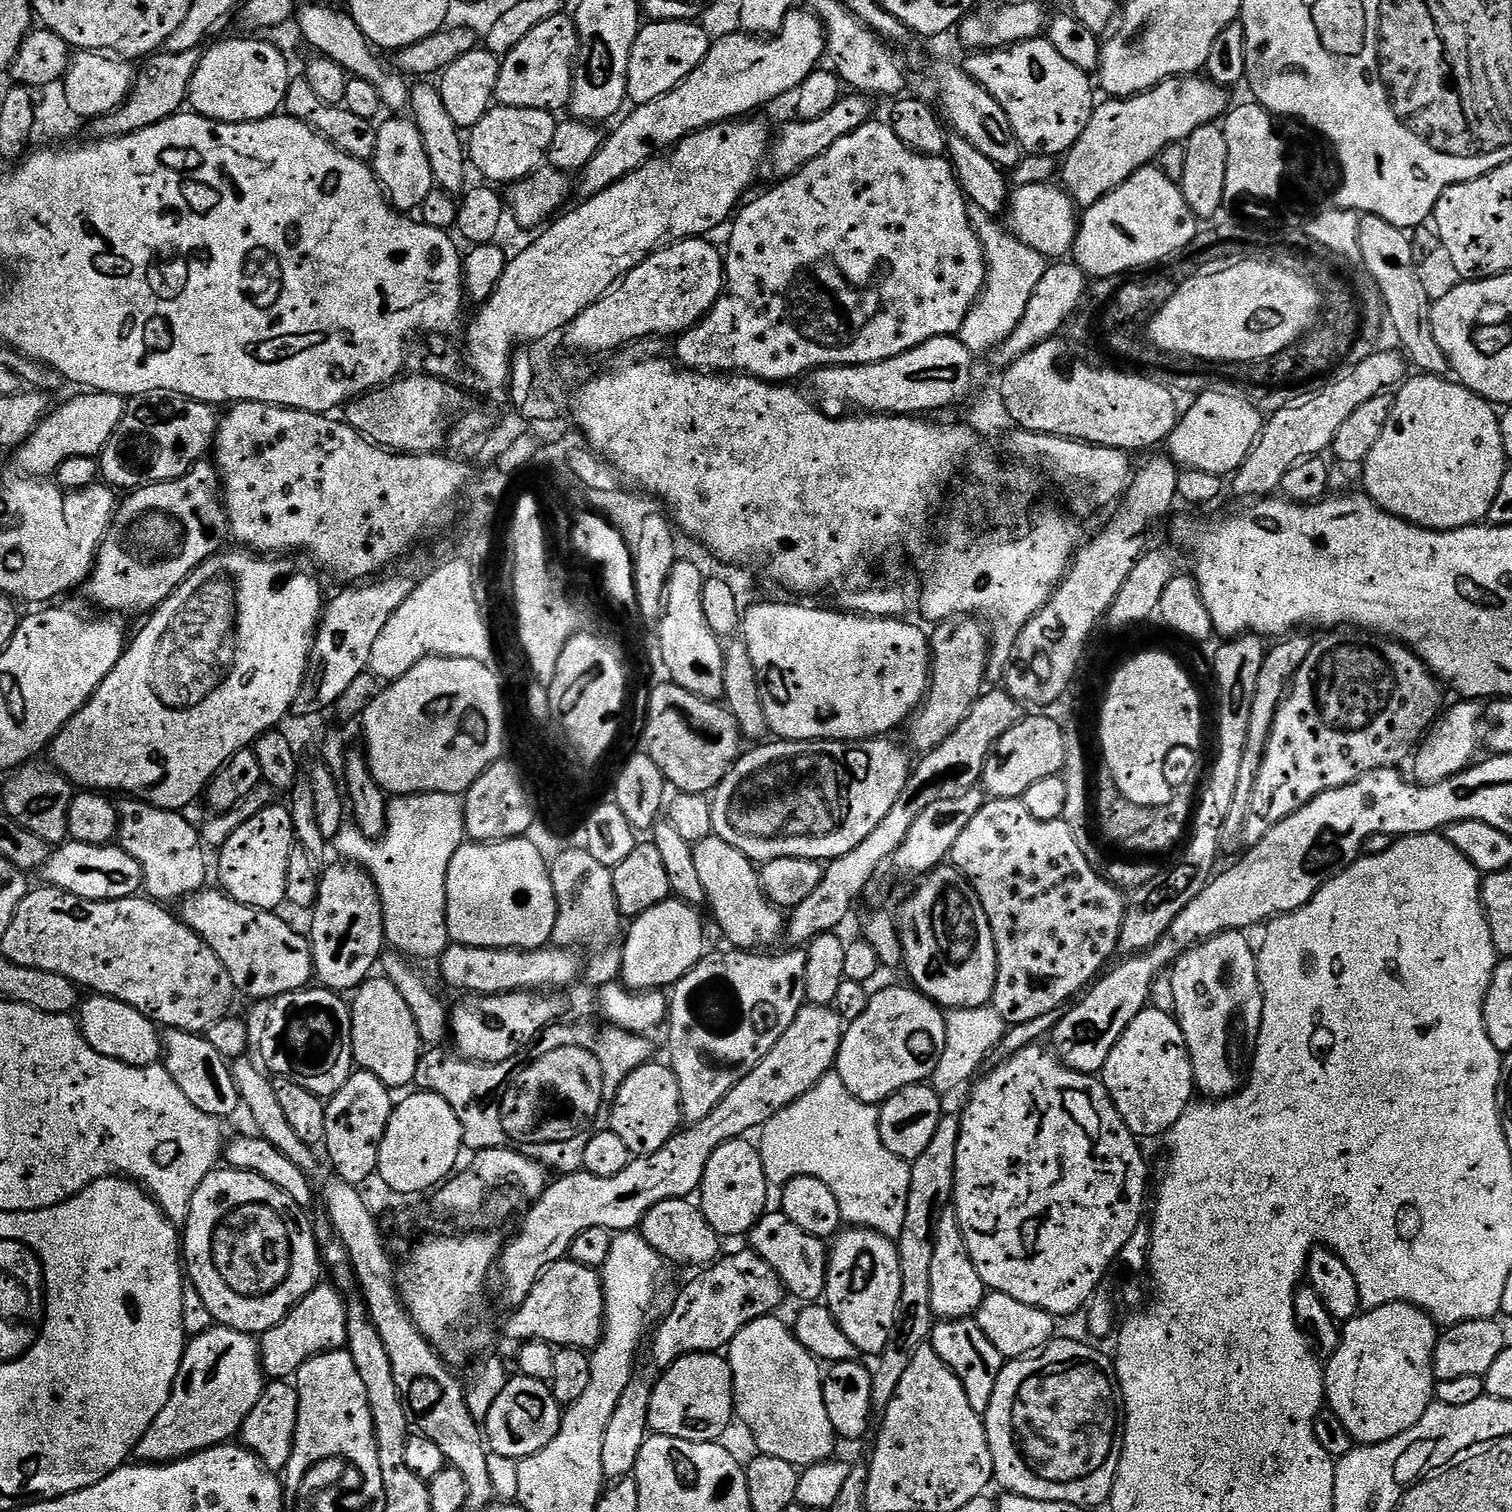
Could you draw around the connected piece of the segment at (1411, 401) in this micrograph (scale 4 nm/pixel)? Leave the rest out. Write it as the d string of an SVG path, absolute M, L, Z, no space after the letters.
M1416 374L1413 380L1405 379L1395 393L1382 438L1374 442L1374 450L1370 450L1363 465L1362 488L1379 508L1385 508L1392 516L1420 528L1449 532L1479 524L1487 517L1509 464L1510 457L1505 454L1502 442L1500 416L1493 405L1455 379Z

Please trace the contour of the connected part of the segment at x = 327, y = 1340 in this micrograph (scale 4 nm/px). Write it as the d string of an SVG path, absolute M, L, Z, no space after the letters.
M317 1283L316 1288L306 1298L302 1298L282 1318L278 1326L259 1337L260 1366L265 1377L276 1382L284 1382L295 1377L296 1372L312 1356L323 1352L343 1349L348 1342L348 1310L341 1289L331 1283Z

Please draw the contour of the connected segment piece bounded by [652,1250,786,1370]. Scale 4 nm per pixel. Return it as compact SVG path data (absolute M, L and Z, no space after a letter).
M745 1250L745 1252L736 1252L733 1256L727 1256L697 1271L693 1275L696 1277L677 1294L672 1309L665 1314L664 1321L661 1322L660 1329L657 1330L656 1337L652 1340L652 1360L657 1364L657 1369L668 1368L678 1358L695 1352L719 1353L727 1349L735 1336L747 1324L763 1316L773 1315L777 1311L776 1307L786 1300L784 1283L778 1278L774 1266L770 1266L770 1262L763 1260L757 1252Z

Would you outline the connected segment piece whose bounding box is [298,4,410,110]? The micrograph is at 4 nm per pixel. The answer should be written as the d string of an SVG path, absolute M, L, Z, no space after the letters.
M308 4L303 8L304 5L298 12L300 32L304 35L304 40L310 47L317 48L315 51L328 60L338 62L338 66L342 66L349 77L365 80L375 86L380 95L380 103L385 109L404 110L409 107L409 81L395 70L387 72L384 69L383 62L376 57L378 55L377 49L368 43L358 26L358 22L354 22L351 14L344 10L339 12L336 8L327 8L324 4Z

